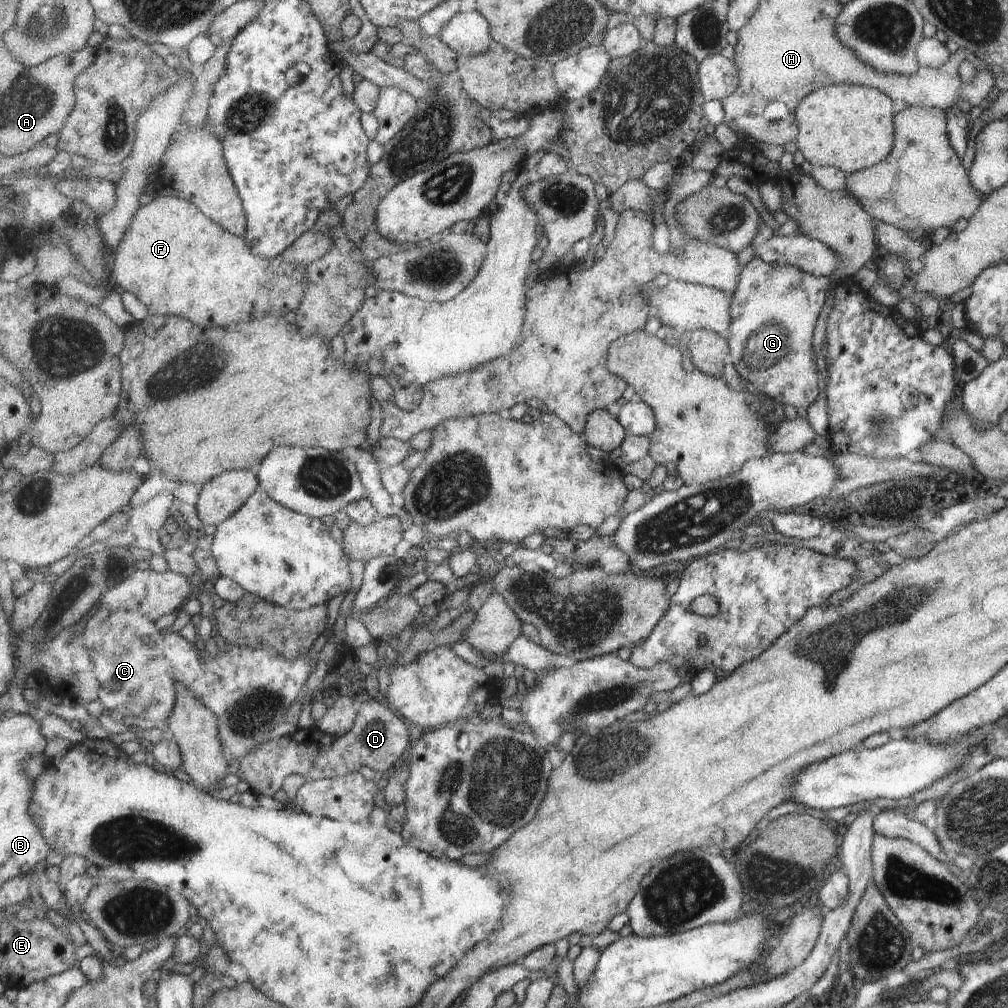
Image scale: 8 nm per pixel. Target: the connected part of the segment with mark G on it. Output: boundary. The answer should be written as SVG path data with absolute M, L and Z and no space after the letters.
M753 257L742 267L736 291L731 296L731 326L725 339L728 341L729 362L744 382L751 383L762 395L777 404L789 404L799 418L805 418L806 410L822 393L823 381L815 369L813 356L813 326L830 284L827 277L813 277L790 265L766 264Z

